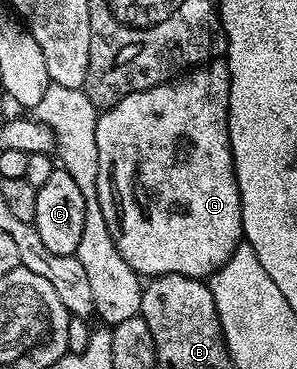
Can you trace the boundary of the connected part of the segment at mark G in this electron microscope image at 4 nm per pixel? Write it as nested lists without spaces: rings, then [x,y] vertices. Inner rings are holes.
[[[212,59],[174,79],[165,81],[161,85],[154,85],[151,89],[143,89],[140,93],[125,95],[115,105],[102,110],[96,119],[97,154],[100,160],[97,170],[97,199],[100,200],[101,212],[105,217],[105,224],[109,235],[116,245],[120,257],[138,275],[150,279],[164,277],[172,273],[182,277],[210,278],[216,269],[220,269],[231,257],[235,246],[240,244],[243,237],[243,220],[241,219],[241,199],[235,178],[235,164],[231,154],[231,140],[227,130],[227,100],[229,99],[229,83],[231,76],[227,70],[226,60]]]

